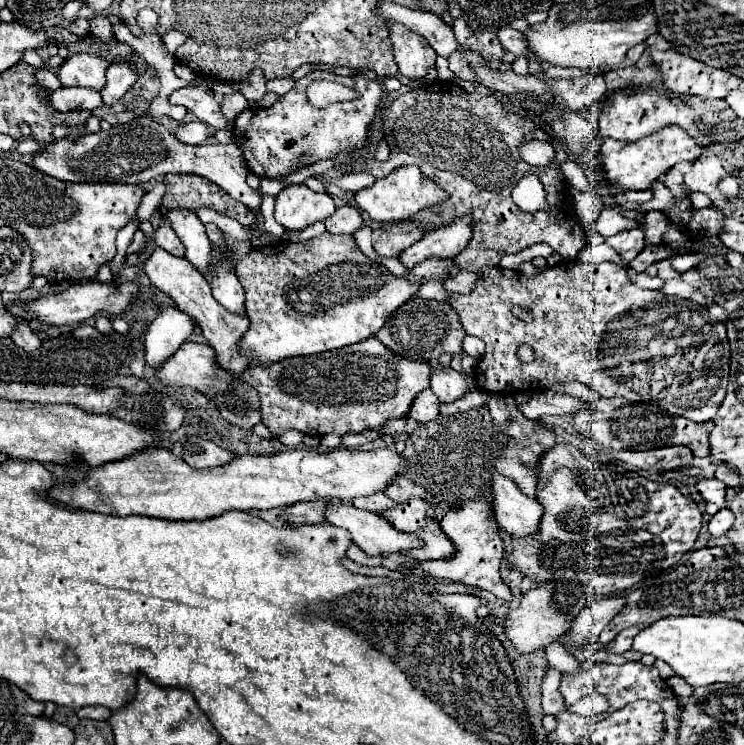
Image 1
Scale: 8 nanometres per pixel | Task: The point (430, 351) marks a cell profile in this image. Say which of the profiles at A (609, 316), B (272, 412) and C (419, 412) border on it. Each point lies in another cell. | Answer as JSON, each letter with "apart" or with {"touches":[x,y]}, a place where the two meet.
{"A":{"touches":[459,319]},"B":{"touches":[397,353]},"C":"apart"}

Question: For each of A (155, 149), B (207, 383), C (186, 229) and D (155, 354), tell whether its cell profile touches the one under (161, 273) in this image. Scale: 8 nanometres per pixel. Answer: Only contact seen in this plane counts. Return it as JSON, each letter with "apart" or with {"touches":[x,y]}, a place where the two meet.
{"A":"apart","B":{"touches":[218,362]},"C":{"touches":[192,264]},"D":{"touches":[187,314]}}

